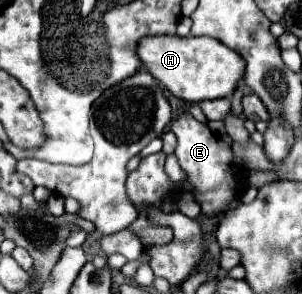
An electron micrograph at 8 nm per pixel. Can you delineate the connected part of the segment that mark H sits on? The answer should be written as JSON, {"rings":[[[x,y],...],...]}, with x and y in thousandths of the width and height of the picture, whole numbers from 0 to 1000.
{"rings":[[[487,126],[460,146],[460,201],[546,303],[626,350],[765,330],[811,255],[805,194],[699,126]]]}

